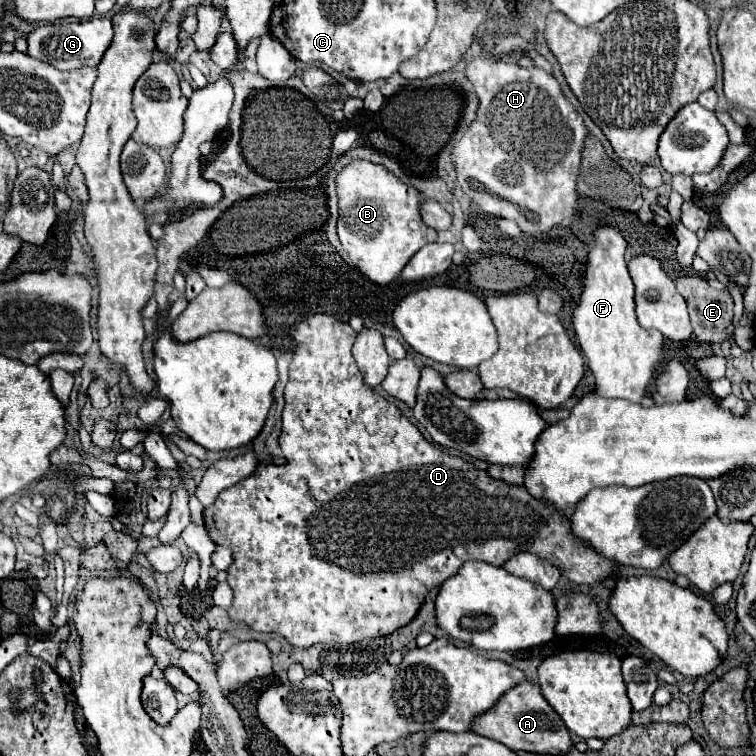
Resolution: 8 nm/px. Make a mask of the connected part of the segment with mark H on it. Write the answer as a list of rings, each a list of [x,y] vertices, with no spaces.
[[[477,58],[465,70],[469,80],[475,84],[475,92],[479,96],[479,110],[477,120],[471,124],[471,128],[451,152],[459,184],[463,186],[463,190],[467,188],[469,180],[483,184],[485,190],[493,192],[493,196],[499,196],[495,198],[493,214],[489,215],[515,220],[527,235],[548,232],[559,226],[563,220],[575,214],[581,150],[585,138],[589,136],[587,126],[563,94],[559,82],[549,72],[537,66],[523,68],[513,62]]]

